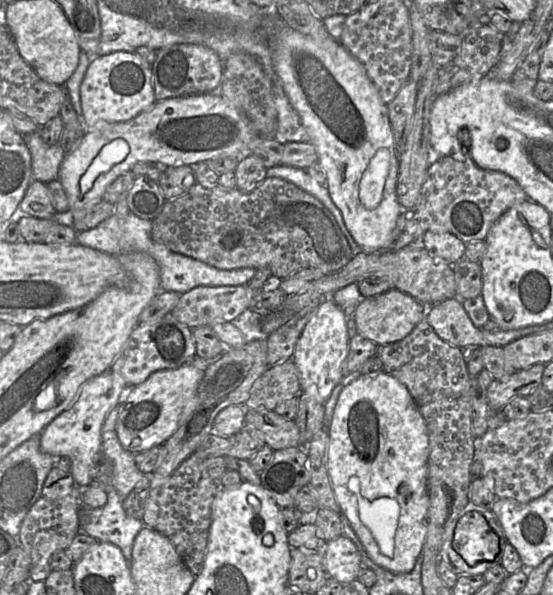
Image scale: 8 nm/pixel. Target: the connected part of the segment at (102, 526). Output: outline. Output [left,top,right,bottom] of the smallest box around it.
[80,484,144,568]

